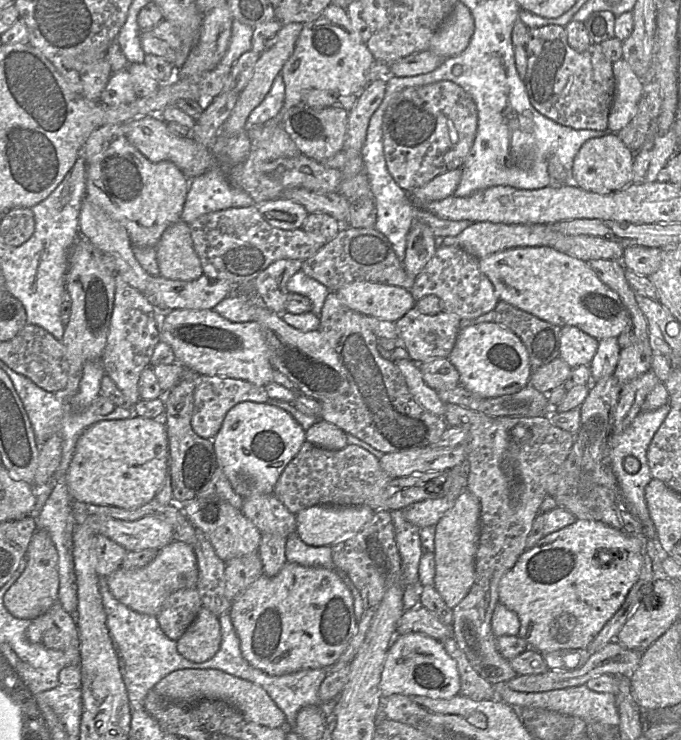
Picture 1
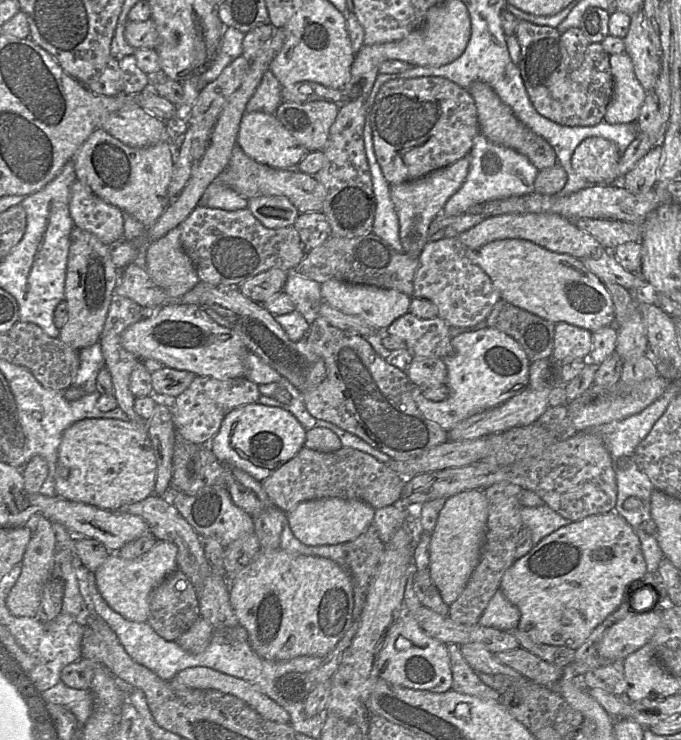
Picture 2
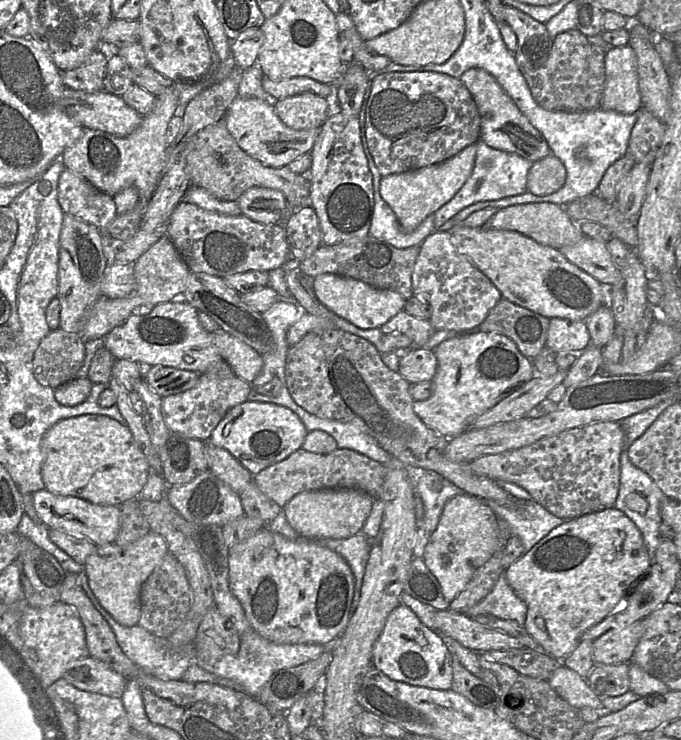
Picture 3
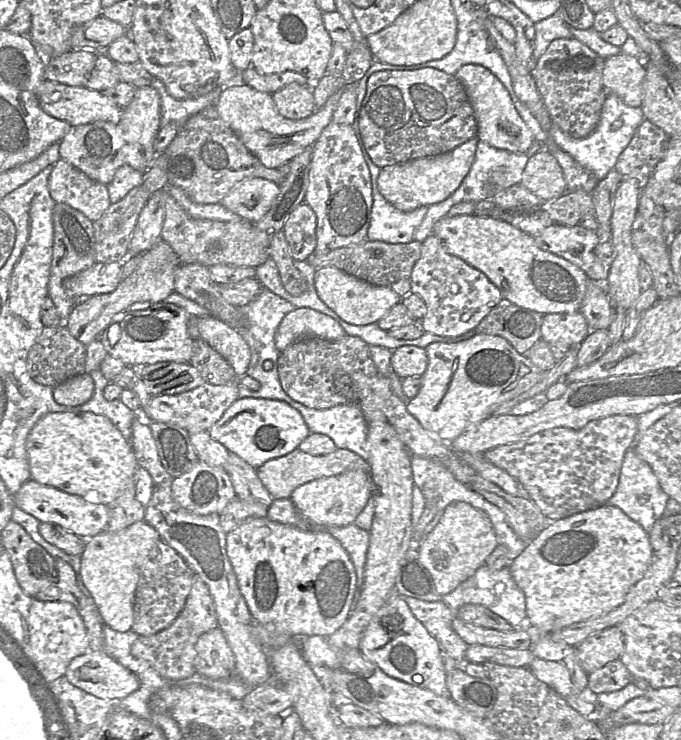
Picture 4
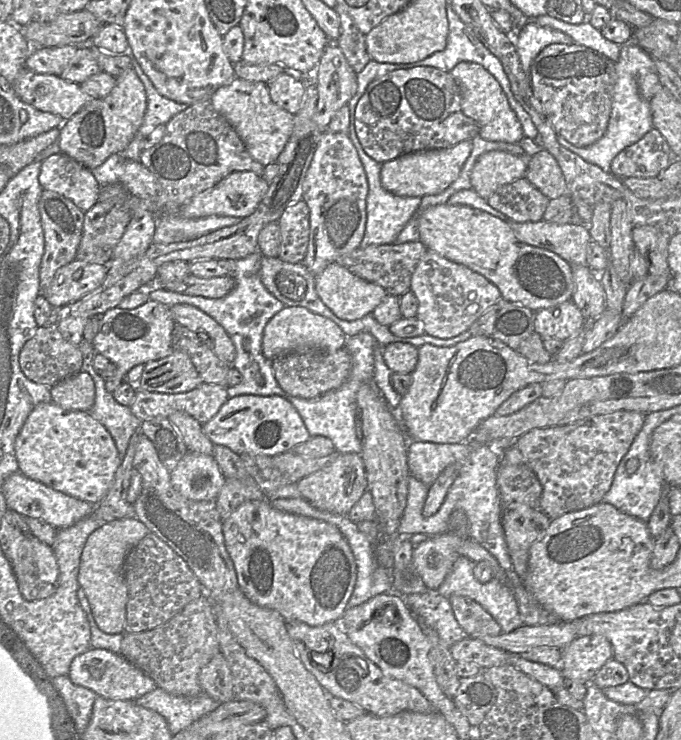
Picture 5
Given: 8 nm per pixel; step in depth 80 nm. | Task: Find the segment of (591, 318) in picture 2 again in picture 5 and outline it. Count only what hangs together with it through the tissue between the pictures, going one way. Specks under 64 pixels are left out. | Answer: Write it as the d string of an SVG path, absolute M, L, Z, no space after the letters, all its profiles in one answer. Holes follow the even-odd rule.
M440 204L417 213L419 241L440 256L477 272L499 289L503 299L522 305L532 311L571 301L575 285L571 265L559 255L520 242L508 220L499 219L481 210L464 205Z

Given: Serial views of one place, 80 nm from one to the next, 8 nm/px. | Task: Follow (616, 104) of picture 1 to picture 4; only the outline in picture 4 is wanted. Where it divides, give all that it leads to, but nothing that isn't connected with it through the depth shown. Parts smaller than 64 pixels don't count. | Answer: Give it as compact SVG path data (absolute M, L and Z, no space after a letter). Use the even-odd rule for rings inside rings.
M619 53L604 60L602 82L607 94L613 93L631 107L642 104L645 67L637 58Z

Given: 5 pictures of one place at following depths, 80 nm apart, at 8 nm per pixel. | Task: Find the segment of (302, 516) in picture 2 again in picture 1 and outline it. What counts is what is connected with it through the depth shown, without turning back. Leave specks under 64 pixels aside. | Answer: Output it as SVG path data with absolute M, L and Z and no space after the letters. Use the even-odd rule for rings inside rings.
M314 505L295 514L295 533L307 545L331 546L359 532L373 514L366 506Z

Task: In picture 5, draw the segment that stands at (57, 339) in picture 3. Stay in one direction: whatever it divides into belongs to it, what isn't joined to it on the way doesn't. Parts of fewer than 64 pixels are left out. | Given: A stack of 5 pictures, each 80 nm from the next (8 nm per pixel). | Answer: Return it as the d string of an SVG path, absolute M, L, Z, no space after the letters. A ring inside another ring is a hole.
M56 326L38 327L19 353L19 365L31 381L52 387L61 380L81 371L83 355L77 346L63 339Z

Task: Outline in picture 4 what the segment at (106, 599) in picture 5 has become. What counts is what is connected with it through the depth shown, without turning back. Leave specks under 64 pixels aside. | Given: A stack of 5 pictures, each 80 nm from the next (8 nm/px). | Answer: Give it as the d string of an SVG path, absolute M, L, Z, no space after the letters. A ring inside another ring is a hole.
M144 521L111 532L107 529L86 540L80 559L80 577L90 592L103 623L110 628L126 632L132 630L134 597L141 566L159 541L158 532Z

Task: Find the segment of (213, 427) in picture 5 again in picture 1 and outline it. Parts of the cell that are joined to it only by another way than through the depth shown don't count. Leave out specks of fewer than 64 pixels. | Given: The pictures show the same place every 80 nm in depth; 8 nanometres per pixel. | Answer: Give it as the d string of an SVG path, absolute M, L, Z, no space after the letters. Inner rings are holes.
M251 401L233 406L212 440L218 466L223 470L235 493L242 498L253 494L273 494L282 471L296 456L305 441L305 430L288 412L269 403Z

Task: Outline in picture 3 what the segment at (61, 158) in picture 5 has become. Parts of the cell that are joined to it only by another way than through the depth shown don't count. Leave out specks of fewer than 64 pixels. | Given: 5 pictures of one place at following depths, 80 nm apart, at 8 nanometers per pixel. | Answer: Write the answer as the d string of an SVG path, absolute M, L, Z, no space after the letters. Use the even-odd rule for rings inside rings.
M68 168L59 177L58 202L65 214L98 229L108 225L118 214L113 197L98 190Z

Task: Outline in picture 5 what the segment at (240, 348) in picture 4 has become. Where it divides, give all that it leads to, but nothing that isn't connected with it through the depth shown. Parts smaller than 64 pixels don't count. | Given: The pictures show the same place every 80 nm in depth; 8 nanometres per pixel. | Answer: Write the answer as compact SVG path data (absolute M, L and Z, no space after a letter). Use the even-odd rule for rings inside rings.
M188 304L170 306L175 322L187 327L226 364L232 365L236 352L229 335L212 317Z

